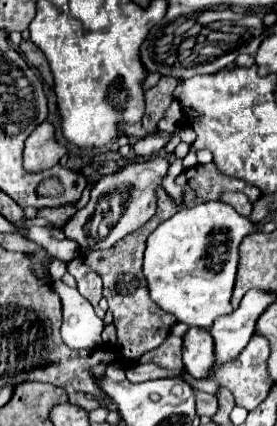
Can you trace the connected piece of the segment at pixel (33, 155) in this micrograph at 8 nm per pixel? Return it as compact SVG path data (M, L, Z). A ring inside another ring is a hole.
M46 120L36 126L36 130L28 136L24 148L24 168L28 172L48 170L58 164L58 160L68 152L64 144L54 138L54 126Z

